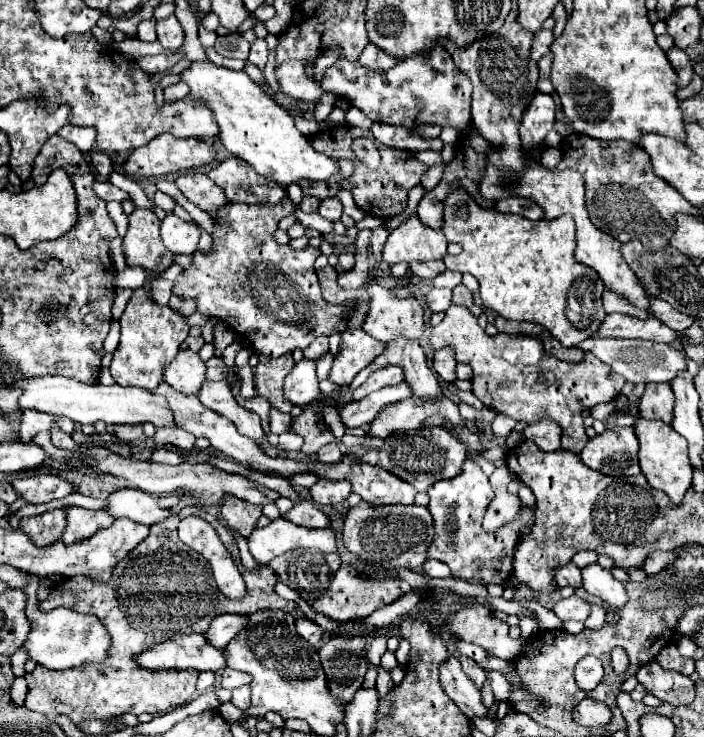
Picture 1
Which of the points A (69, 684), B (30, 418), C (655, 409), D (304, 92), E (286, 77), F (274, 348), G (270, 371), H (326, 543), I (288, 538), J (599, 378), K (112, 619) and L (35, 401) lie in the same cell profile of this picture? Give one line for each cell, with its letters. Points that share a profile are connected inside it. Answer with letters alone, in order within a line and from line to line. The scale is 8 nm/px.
A K
B
C
D E
F
G
H I
J
L

